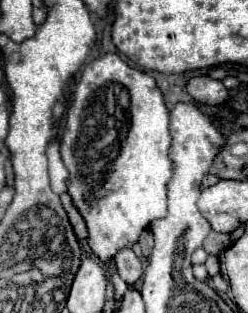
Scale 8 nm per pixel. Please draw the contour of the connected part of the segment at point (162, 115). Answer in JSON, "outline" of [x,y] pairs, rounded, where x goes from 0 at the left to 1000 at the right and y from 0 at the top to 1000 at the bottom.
{"outline":[[[423,169],[367,195],[335,220],[294,297],[294,323],[270,348],[246,508],[286,553],[278,623],[351,712],[359,783],[375,808],[440,853],[440,866],[464,866],[456,815],[472,802],[552,776],[569,738],[585,738],[617,700],[673,687],[673,585],[698,559],[681,470],[681,355],[633,259],[585,227],[512,208],[472,169]]]}

